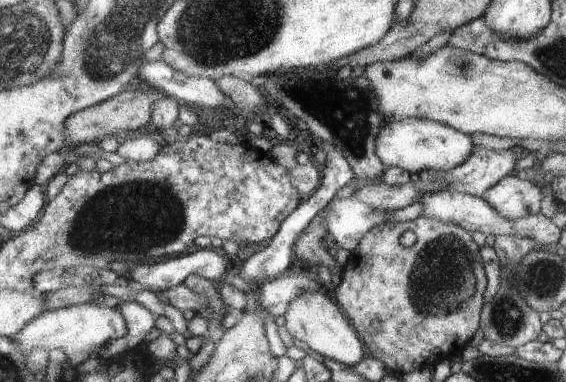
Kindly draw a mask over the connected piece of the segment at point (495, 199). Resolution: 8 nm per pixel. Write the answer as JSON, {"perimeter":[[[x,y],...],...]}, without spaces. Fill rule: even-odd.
{"perimeter":[[[506,176],[482,196],[502,215],[516,219],[541,213],[541,187],[533,181]]]}

